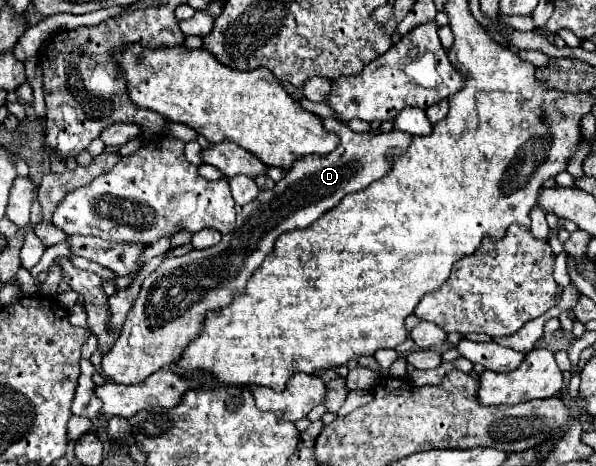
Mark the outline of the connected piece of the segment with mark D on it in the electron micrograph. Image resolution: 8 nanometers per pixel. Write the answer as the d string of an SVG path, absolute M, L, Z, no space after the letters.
M322 118L328 132L340 138L336 150L326 156L304 156L294 162L286 178L274 190L262 190L252 202L242 206L236 228L222 236L220 244L192 250L180 258L166 258L144 282L134 300L122 334L102 358L102 370L118 384L138 384L162 366L176 362L184 348L198 338L208 312L228 306L246 288L252 272L260 268L264 256L274 248L282 232L308 228L324 212L334 208L346 194L364 190L390 170L390 150L406 148L410 134L392 130L388 134L356 134L336 118Z

